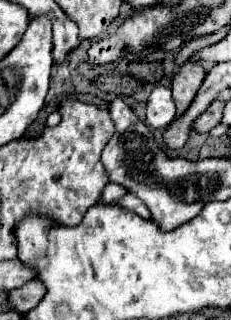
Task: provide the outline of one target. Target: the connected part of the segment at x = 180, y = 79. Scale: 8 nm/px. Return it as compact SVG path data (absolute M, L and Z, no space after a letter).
M184 64L180 72L172 80L172 98L176 104L176 116L182 116L188 110L188 104L192 104L198 88L202 86L206 72L196 64Z

